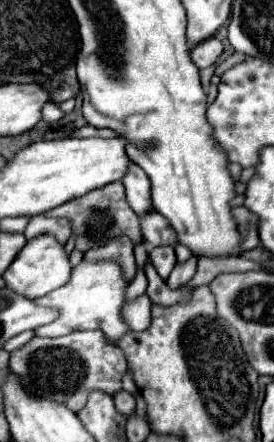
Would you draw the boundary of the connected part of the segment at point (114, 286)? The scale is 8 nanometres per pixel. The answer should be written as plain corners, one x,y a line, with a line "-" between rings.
81,260
71,274
71,280
49,292
47,296
35,300
41,306
51,306
57,308
61,314
55,322
39,326
35,332
37,336
65,336
71,334
75,330
103,330
105,336
109,340
117,340
119,336
123,336
129,328
119,320
119,310
125,302
125,292
127,292
127,278
123,276
123,268
119,268
119,264
113,262
97,262
97,260

